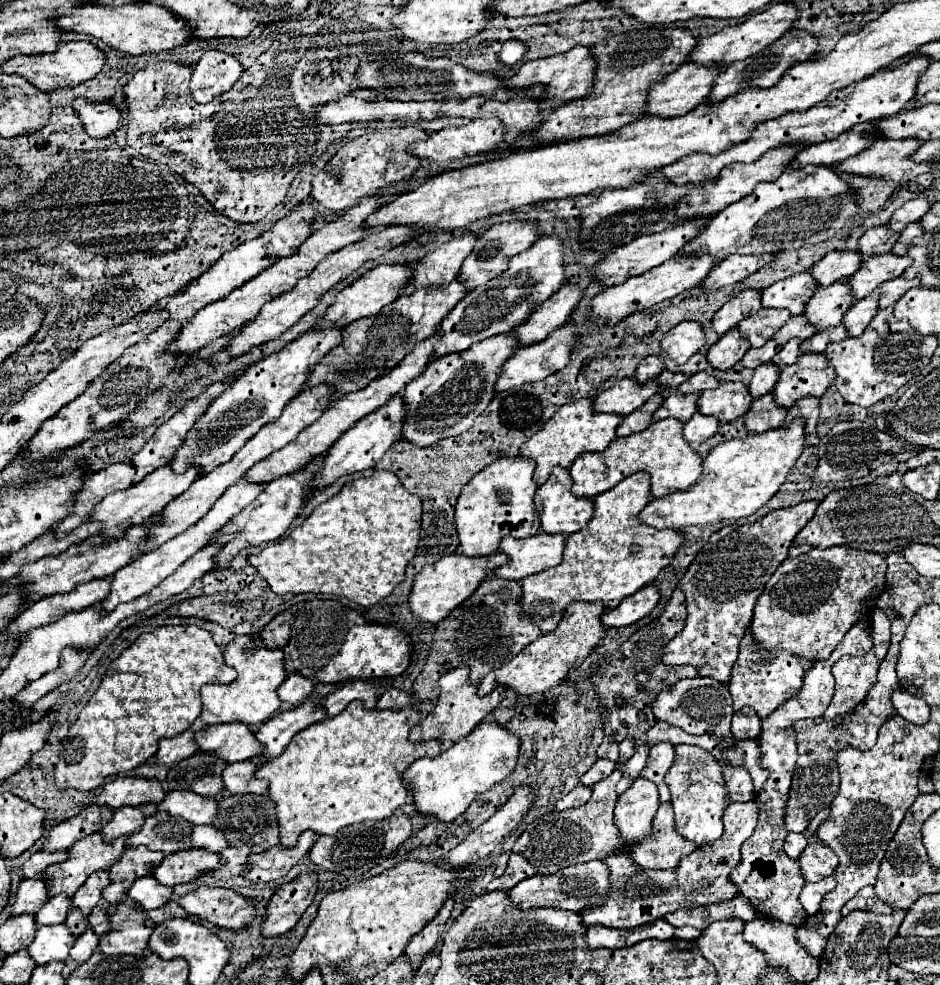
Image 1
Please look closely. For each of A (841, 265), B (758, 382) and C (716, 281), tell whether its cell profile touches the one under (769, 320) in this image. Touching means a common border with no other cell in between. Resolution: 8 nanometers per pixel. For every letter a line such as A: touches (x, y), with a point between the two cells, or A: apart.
A: apart
B: apart
C: apart

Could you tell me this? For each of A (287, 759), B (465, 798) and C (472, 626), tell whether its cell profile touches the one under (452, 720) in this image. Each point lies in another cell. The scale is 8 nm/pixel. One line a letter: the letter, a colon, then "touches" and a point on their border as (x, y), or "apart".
A: touches (419, 741)
B: touches (470, 731)
C: touches (448, 671)

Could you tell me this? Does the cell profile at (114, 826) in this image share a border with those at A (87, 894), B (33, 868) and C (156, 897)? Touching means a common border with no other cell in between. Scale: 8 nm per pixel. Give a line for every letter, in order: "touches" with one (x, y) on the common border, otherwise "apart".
A: apart
B: apart
C: apart

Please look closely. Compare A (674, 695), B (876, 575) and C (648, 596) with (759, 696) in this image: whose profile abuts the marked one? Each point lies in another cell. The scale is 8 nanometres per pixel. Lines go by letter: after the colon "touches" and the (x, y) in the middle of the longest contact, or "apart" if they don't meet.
A: touches (730, 697)
B: touches (777, 651)
C: apart

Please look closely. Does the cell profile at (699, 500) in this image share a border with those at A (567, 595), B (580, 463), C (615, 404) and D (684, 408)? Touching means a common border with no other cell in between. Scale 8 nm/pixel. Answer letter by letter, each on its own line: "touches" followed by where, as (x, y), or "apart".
A: touches (650, 525)
B: touches (684, 489)
C: apart
D: apart

